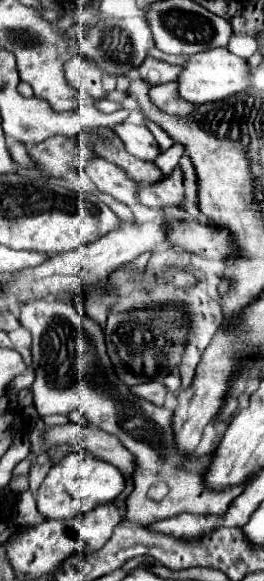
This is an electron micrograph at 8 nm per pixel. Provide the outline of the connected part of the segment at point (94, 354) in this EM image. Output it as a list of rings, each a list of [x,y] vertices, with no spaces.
[[[33,302],[33,304],[29,304],[29,306],[21,306],[19,324],[21,324],[23,328],[27,328],[27,330],[31,332],[31,336],[33,336],[33,368],[35,368],[37,378],[35,378],[35,382],[33,382],[33,386],[31,386],[31,388],[33,388],[35,408],[37,408],[39,418],[45,418],[45,416],[49,416],[49,414],[69,414],[69,410],[83,408],[83,412],[85,412],[85,416],[87,416],[89,424],[93,424],[93,426],[97,426],[97,428],[101,428],[101,430],[107,430],[107,432],[111,432],[111,434],[119,436],[121,444],[123,444],[129,452],[133,452],[133,456],[137,458],[137,460],[135,460],[135,462],[137,462],[137,470],[135,470],[135,488],[133,488],[133,492],[131,492],[131,494],[127,496],[127,500],[125,500],[125,520],[127,520],[127,522],[147,528],[147,526],[151,526],[151,524],[155,524],[155,522],[159,522],[159,520],[165,520],[165,518],[177,516],[177,514],[181,514],[181,512],[189,512],[189,514],[203,514],[203,516],[207,516],[207,514],[211,514],[211,516],[223,516],[223,514],[229,510],[231,502],[233,502],[233,500],[235,500],[235,498],[245,490],[245,488],[243,488],[243,484],[229,486],[229,488],[225,488],[225,490],[211,490],[211,488],[203,482],[203,476],[205,476],[205,472],[207,472],[207,466],[209,466],[209,464],[211,464],[211,460],[213,460],[213,454],[205,454],[205,456],[183,456],[183,454],[177,454],[179,450],[177,450],[177,446],[175,446],[175,438],[173,438],[173,420],[171,420],[171,418],[173,418],[173,414],[171,414],[167,408],[159,408],[159,406],[155,406],[155,404],[151,404],[151,402],[145,402],[145,400],[139,400],[137,396],[131,396],[129,388],[121,384],[121,380],[115,376],[115,370],[111,368],[111,360],[109,360],[107,350],[105,350],[103,330],[99,328],[99,324],[97,324],[97,322],[93,322],[91,318],[87,318],[85,314],[81,314],[73,304],[65,304],[65,302]]]

